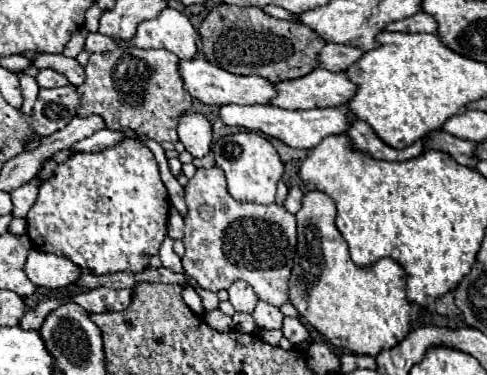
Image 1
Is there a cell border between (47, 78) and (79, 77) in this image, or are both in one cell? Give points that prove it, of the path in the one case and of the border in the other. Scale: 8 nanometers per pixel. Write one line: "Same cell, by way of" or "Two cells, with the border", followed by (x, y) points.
Two cells, with the border (40, 69), (56, 70), (56, 72), (64, 74), (64, 76), (68, 78), (69, 83)

